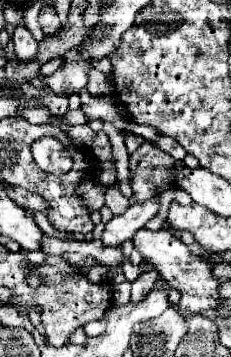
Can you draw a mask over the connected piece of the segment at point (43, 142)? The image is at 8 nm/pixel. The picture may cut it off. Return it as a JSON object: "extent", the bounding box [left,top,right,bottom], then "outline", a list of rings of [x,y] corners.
{"extent":[32,136,72,174],"outline":[[[44,136],[32,146],[34,162],[44,170],[52,174],[64,174],[72,168],[72,158],[68,156],[66,148],[52,136]]]}

